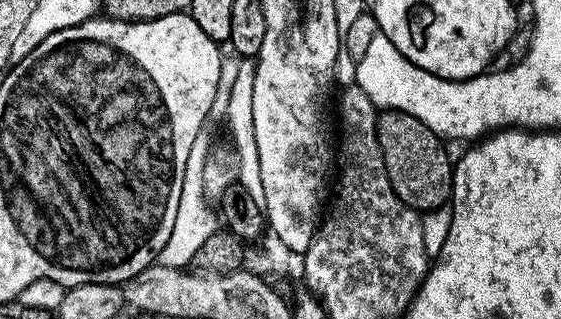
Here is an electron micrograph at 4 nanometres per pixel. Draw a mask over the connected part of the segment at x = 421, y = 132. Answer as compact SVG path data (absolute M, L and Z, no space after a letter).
M383 111L378 114L381 154L389 183L410 209L430 211L444 208L451 199L452 158L447 158L444 138L434 133L421 119L408 113Z

